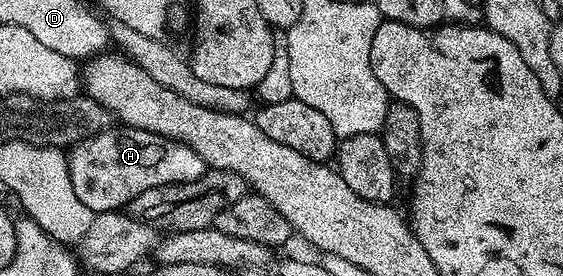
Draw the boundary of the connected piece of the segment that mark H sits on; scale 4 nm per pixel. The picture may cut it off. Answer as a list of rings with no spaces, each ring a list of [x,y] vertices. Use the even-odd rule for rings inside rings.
[[[112,126],[72,144],[67,157],[73,191],[96,214],[122,209],[137,194],[157,186],[184,184],[201,178],[208,166],[191,148],[140,128]]]

